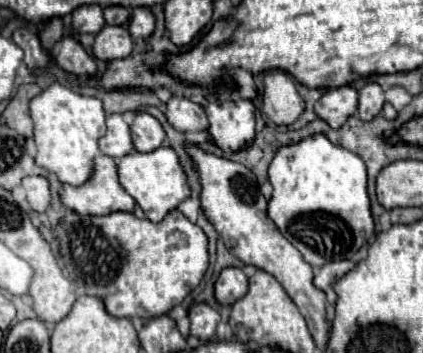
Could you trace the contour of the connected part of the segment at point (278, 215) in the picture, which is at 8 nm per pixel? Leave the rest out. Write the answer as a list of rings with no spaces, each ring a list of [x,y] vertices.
[[[312,135],[290,147],[280,147],[270,163],[268,179],[274,187],[274,195],[268,203],[268,215],[276,223],[280,233],[302,253],[302,257],[312,267],[320,269],[322,265],[332,261],[354,259],[360,249],[372,239],[374,219],[366,189],[366,167],[364,161],[352,151],[332,145],[324,135]]]

